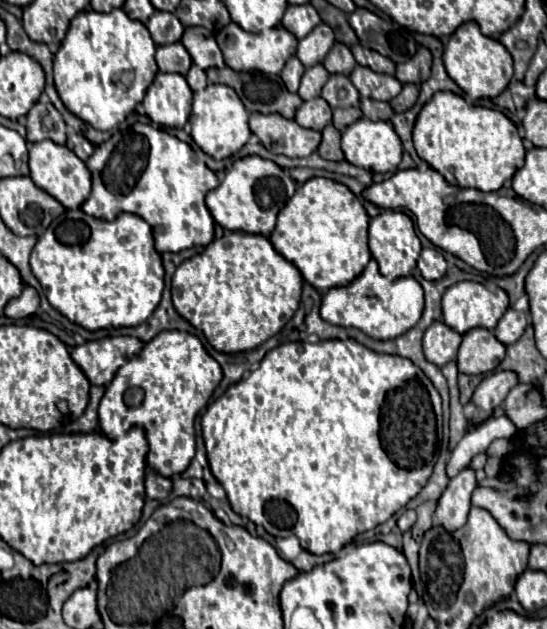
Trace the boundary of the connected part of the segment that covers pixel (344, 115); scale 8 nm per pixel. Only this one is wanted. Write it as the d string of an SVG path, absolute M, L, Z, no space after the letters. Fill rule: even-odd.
M335 108L333 110L333 124L335 124L337 130L347 128L347 124L351 124L357 118L359 118L359 110L357 108Z

